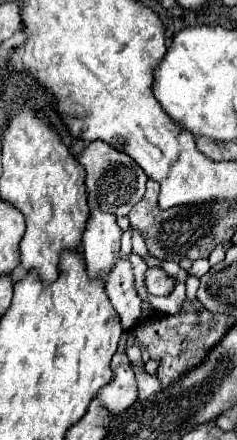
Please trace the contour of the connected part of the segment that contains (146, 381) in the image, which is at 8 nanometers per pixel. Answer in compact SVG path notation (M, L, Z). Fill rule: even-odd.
M136 363L132 365L132 371L136 373L136 383L138 383L138 393L140 393L140 397L142 399L146 399L146 397L150 397L152 393L158 393L158 391L162 391L162 385L160 385L160 381L154 377L154 375L146 375Z

